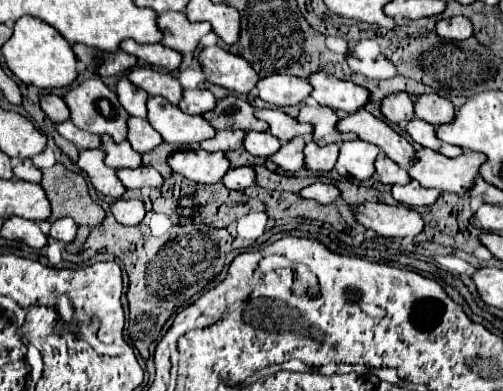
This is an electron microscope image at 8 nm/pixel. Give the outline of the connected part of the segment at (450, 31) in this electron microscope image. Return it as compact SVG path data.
M451 17L451 19L441 19L435 23L435 33L439 37L445 39L453 39L453 41L461 41L473 35L473 27L469 23L469 19L465 17Z

